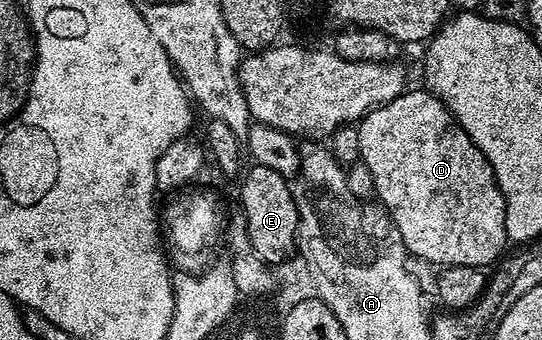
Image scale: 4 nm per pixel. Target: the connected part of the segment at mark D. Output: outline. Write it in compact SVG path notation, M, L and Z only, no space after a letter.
M413 89L404 91L389 103L378 105L358 122L359 155L365 167L369 167L369 175L373 175L376 198L401 233L408 254L419 256L435 267L490 266L500 260L499 252L509 245L505 227L507 200L493 175L493 167L434 93Z

